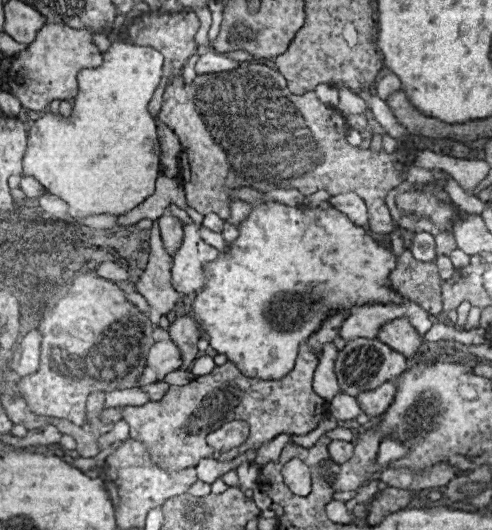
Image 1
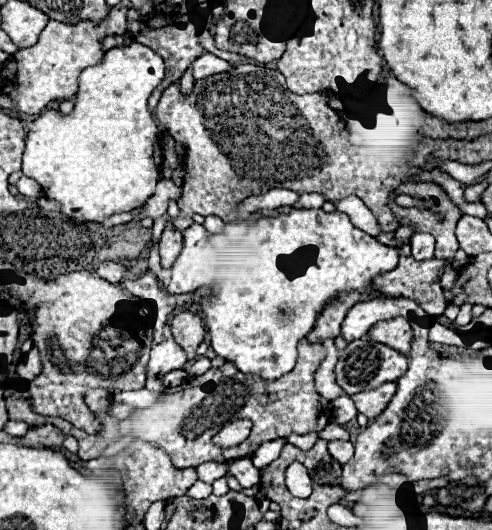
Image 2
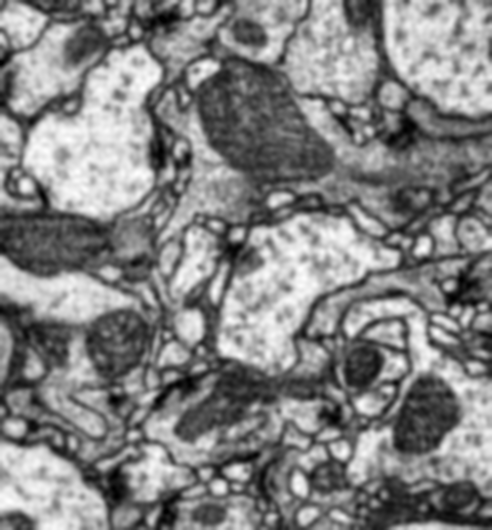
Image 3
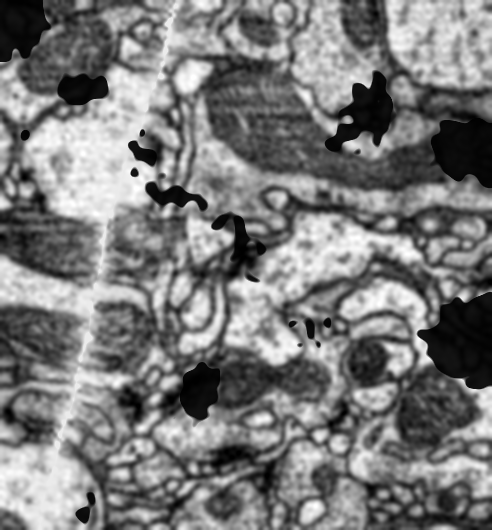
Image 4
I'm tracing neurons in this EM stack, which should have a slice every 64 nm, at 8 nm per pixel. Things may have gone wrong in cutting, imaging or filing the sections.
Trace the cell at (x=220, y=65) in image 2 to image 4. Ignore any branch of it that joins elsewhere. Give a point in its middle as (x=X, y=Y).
(x=189, y=80)

